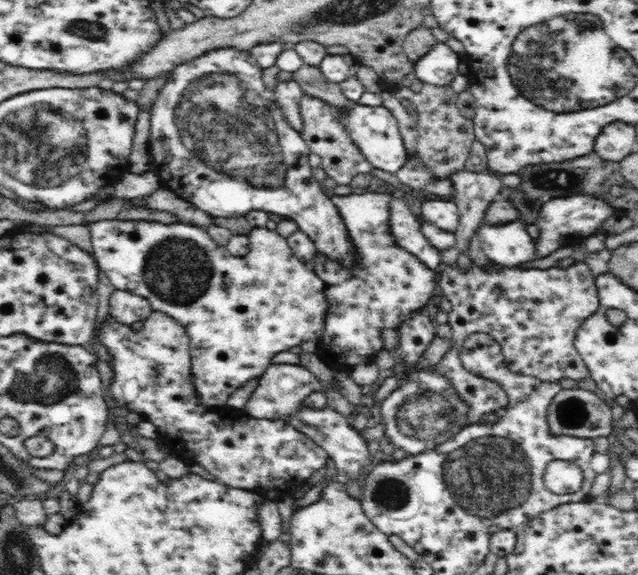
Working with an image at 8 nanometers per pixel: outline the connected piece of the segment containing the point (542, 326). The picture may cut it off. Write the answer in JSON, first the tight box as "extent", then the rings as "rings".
{"extent":[434,262,598,425],"rings":[[[473,262],[467,271],[458,268],[456,263],[446,265],[439,285],[452,305],[447,324],[452,328],[453,335],[450,352],[434,369],[449,379],[470,408],[467,425],[476,424],[485,413],[505,409],[509,403],[506,391],[496,381],[474,375],[463,367],[460,353],[470,335],[487,334],[500,343],[508,372],[557,384],[565,377],[578,382],[591,377],[586,363],[575,349],[575,338],[582,323],[598,311],[595,278],[584,262],[545,270],[498,267],[495,262],[486,271]]]}

